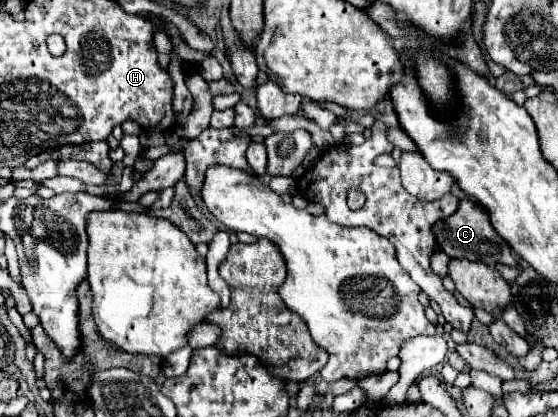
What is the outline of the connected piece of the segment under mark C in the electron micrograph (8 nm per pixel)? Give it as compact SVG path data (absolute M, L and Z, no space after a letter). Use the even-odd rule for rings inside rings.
M461 199L459 207L453 215L433 225L433 235L439 245L439 249L449 255L451 259L469 259L469 261L483 261L489 267L495 267L499 263L505 265L517 265L515 255L511 253L511 247L507 241L491 227L489 217L483 207L473 203L471 199Z

